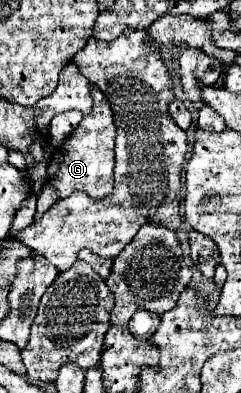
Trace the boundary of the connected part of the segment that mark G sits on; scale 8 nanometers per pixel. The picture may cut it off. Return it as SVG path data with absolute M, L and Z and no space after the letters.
M90 84L90 94L94 98L92 112L84 114L80 124L74 128L74 132L64 140L60 148L52 152L52 158L46 168L46 184L56 190L58 200L64 196L70 196L72 192L86 192L94 200L102 200L112 194L114 184L114 138L116 138L116 126L112 108L106 100L106 96Z

